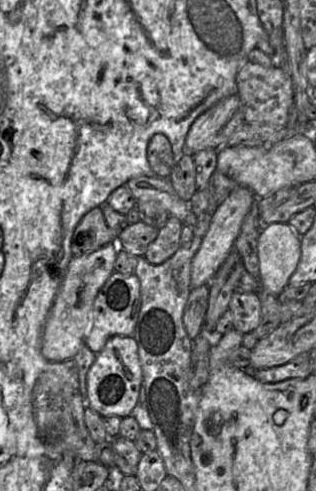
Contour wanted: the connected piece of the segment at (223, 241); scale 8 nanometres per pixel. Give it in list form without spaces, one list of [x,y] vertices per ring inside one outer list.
[[[238,186],[226,200],[220,204],[211,219],[210,226],[202,239],[201,245],[191,262],[191,289],[208,285],[234,248],[241,225],[256,200],[255,194],[247,187]]]

